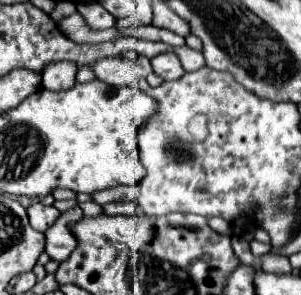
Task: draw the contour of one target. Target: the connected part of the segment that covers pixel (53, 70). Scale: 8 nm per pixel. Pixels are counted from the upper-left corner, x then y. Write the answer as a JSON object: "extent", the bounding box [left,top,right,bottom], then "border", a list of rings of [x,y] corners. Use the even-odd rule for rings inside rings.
{"extent":[43,62,77,92],"border":[[[53,62],[43,70],[43,88],[51,88],[51,92],[69,90],[75,84],[77,66],[73,62]]]}

